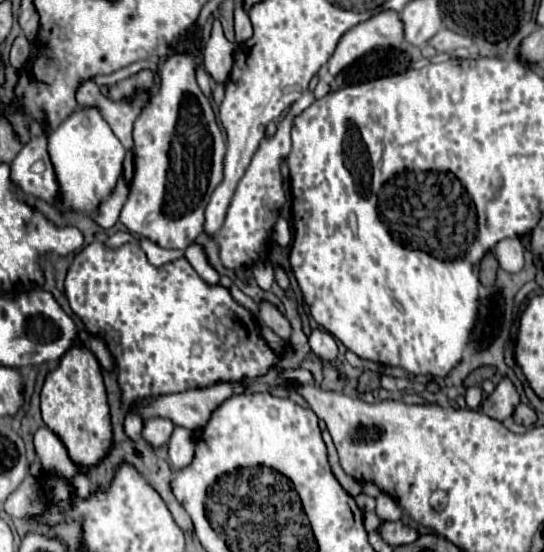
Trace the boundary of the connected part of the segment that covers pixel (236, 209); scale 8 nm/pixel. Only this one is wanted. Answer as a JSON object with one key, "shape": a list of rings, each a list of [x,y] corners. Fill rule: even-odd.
{"shape":[[[304,92],[302,98],[298,98],[288,108],[288,114],[278,124],[276,134],[272,138],[264,138],[260,142],[250,166],[246,168],[244,176],[240,178],[240,182],[236,186],[236,192],[232,196],[226,220],[224,220],[222,228],[220,228],[220,232],[216,234],[216,242],[218,242],[218,248],[220,248],[220,262],[222,262],[224,268],[236,270],[236,268],[242,268],[242,266],[252,266],[252,264],[256,264],[258,260],[262,260],[266,256],[272,228],[274,228],[274,224],[276,224],[276,220],[280,216],[280,208],[286,202],[286,194],[284,194],[284,188],[282,188],[280,166],[290,154],[292,122],[314,100],[316,100],[314,92]]]}

